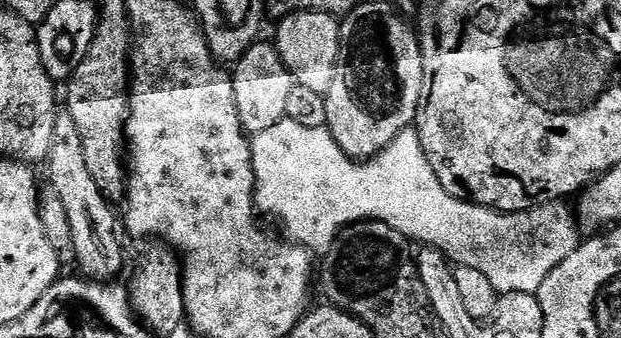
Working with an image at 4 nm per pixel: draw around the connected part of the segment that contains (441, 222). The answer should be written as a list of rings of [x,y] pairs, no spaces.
[[[287,117],[267,128],[267,132],[252,135],[251,145],[257,181],[256,209],[262,215],[278,218],[285,225],[284,233],[310,252],[328,252],[334,238],[352,222],[382,222],[414,243],[434,246],[448,256],[450,263],[479,268],[479,272],[491,280],[498,295],[504,296],[536,294],[543,280],[547,280],[552,270],[563,264],[579,244],[579,223],[574,211],[570,207],[568,210],[564,201],[547,202],[517,214],[503,214],[499,210],[488,210],[486,206],[476,206],[473,202],[460,202],[451,196],[447,188],[439,184],[435,168],[427,164],[427,156],[413,128],[399,132],[388,148],[365,161],[347,157],[328,128],[303,128],[303,124],[295,124]]]

